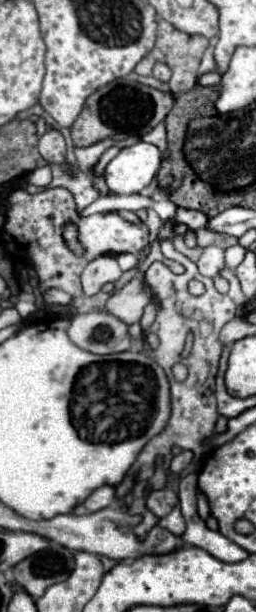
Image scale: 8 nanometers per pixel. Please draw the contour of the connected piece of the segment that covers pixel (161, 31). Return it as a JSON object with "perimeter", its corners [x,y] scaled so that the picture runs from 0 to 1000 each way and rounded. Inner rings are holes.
{"perimeter":[[[621,34],[621,44],[613,44],[613,70],[598,77],[598,83],[582,90],[559,93],[559,100],[527,109],[527,119],[535,123],[590,123],[590,113],[613,100],[629,103],[652,103],[676,116],[676,126],[660,132],[660,142],[676,152],[715,152],[715,149],[746,149],[762,139],[770,139],[770,113],[777,113],[777,103],[785,103],[785,93],[801,87],[816,74],[816,64],[809,60],[785,60],[785,57],[730,57],[730,54],[707,54],[691,51],[668,38],[652,34]]]}

